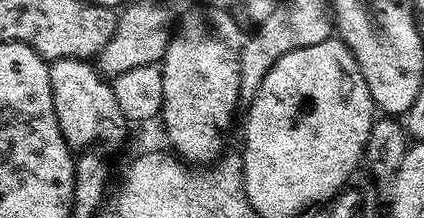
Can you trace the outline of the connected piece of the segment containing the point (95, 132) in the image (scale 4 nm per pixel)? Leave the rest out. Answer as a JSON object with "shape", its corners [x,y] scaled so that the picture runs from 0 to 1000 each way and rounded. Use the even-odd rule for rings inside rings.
{"shape":[[[139,266],[134,284],[116,298],[113,344],[118,349],[118,440],[127,477],[127,532],[146,624],[172,693],[189,697],[200,679],[233,674],[233,651],[248,670],[243,674],[248,693],[274,688],[300,642],[302,592],[307,592],[304,550],[288,514],[288,495],[278,495],[278,459],[264,417],[262,372],[245,358],[215,280],[193,266]]]}

